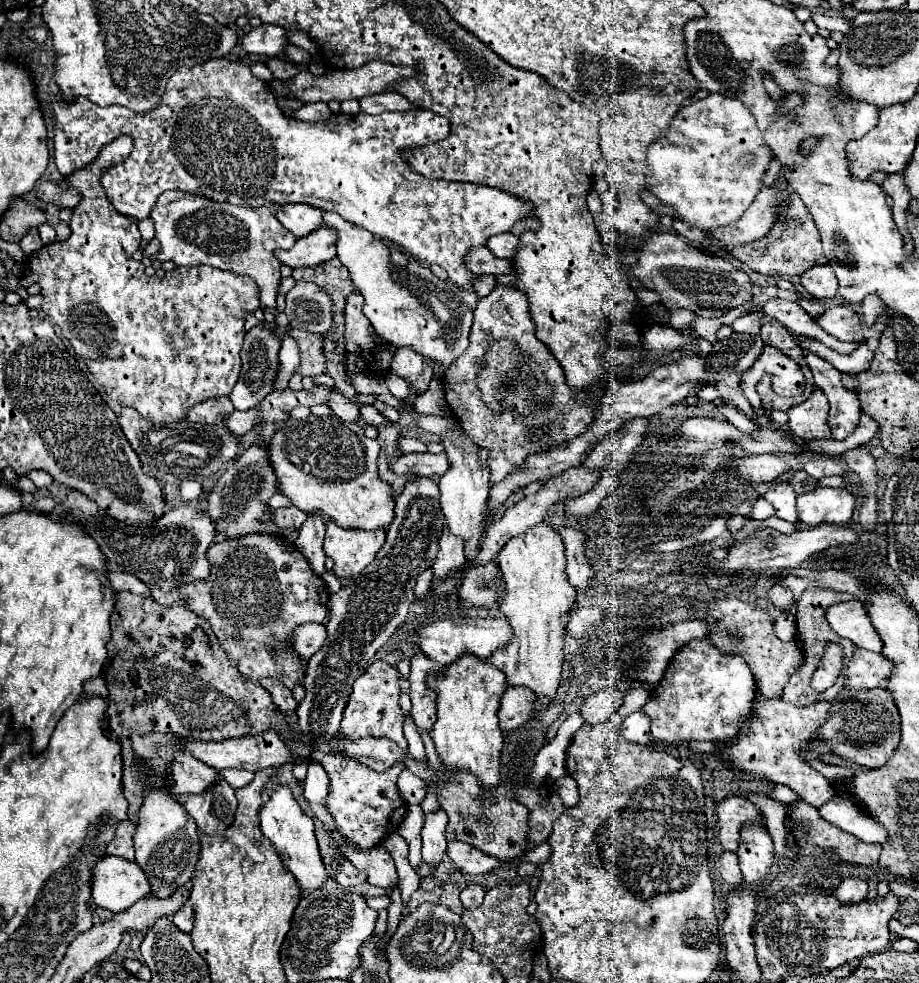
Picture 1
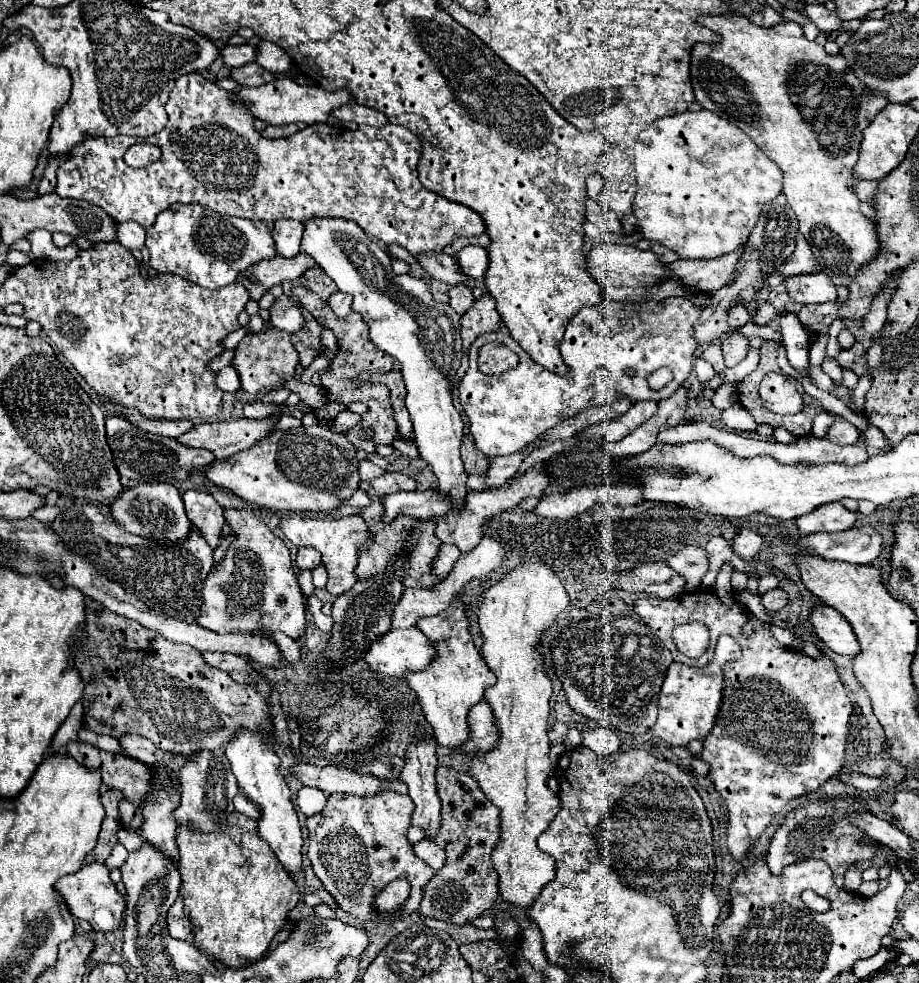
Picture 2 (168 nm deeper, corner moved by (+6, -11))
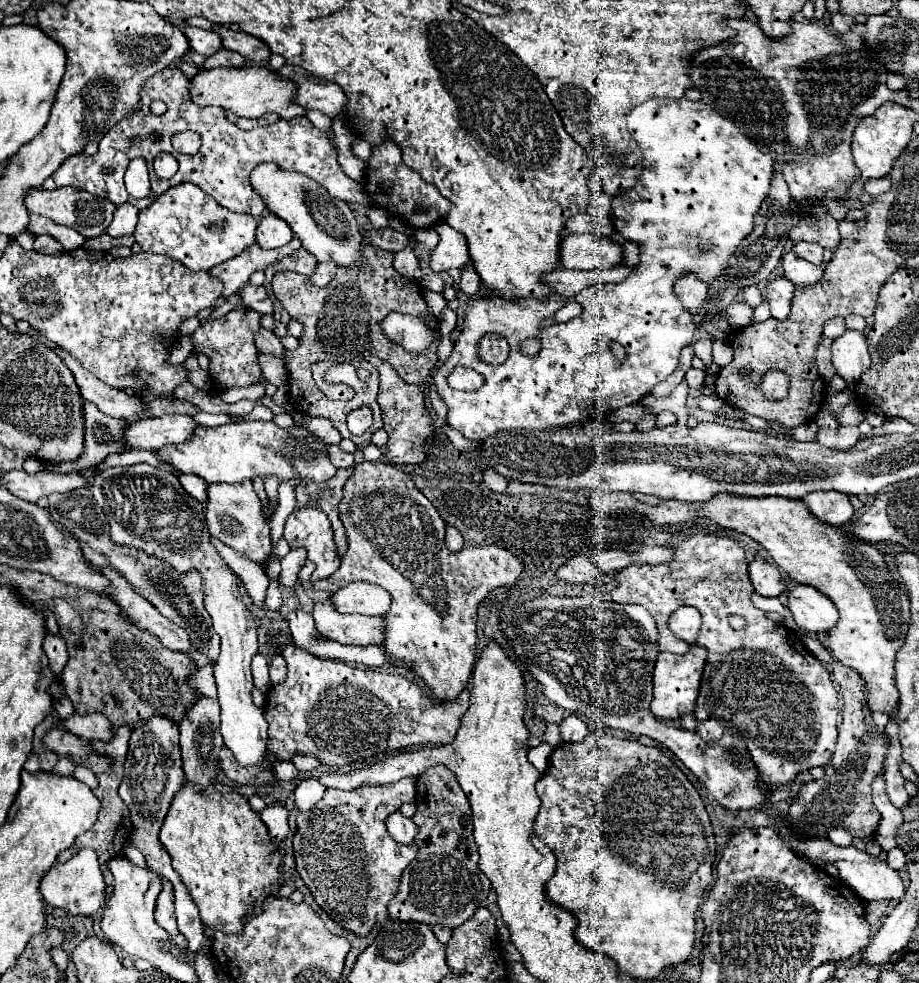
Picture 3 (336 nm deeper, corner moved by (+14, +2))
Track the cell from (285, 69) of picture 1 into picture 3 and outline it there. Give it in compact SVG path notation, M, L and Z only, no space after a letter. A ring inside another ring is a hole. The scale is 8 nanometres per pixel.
M218 50L216 54L212 54L212 56L208 56L204 62L202 62L202 68L206 68L206 70L210 70L210 68L220 68L220 66L234 66L234 68L238 68L238 66L244 66L246 64L246 60L238 54L238 52L230 52L230 50Z

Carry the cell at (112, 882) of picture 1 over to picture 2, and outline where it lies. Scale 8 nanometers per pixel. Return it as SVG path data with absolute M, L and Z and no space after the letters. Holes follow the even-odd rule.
M90 863L84 865L80 871L66 875L58 881L56 887L64 901L70 907L70 913L78 919L86 919L94 931L102 931L102 933L112 933L114 929L120 927L122 923L122 913L126 909L126 895L122 895L116 885L110 879L108 867L104 863Z

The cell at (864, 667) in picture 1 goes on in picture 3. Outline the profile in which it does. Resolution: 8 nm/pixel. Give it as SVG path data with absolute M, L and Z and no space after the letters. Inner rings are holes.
M696 534L688 540L672 544L674 558L666 564L630 564L616 572L618 586L612 590L612 600L616 604L640 604L644 606L658 628L658 650L684 654L688 644L678 644L678 638L668 628L668 618L680 606L694 606L702 614L702 628L698 634L698 646L708 650L708 664L702 674L700 696L696 700L694 716L698 720L696 732L702 740L714 742L724 734L740 736L762 776L762 780L776 788L794 780L798 774L824 766L836 746L838 736L838 692L830 680L830 672L822 662L806 650L804 642L782 624L772 622L766 612L754 608L750 596L754 586L748 578L748 562L744 550L732 538L718 538L712 534ZM730 616L742 616L746 620L744 630L734 630L728 622Z

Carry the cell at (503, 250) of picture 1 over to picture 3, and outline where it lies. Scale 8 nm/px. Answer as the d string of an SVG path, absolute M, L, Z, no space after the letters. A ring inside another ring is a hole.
M446 222L436 224L434 229L440 236L440 242L430 256L430 268L434 272L462 268L470 260L466 240L460 236L460 232L454 232Z

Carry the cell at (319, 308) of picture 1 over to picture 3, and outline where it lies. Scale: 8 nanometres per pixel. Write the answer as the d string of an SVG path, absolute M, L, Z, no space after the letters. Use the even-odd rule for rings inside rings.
M244 284L240 290L238 290L240 298L242 298L242 304L250 310L256 310L260 314L272 314L274 306L272 306L272 300L268 298L264 286L252 286L252 284Z

